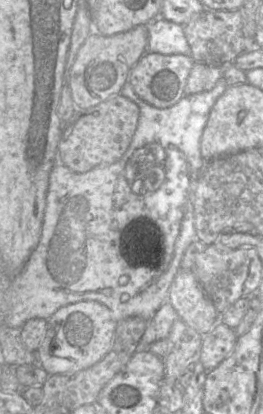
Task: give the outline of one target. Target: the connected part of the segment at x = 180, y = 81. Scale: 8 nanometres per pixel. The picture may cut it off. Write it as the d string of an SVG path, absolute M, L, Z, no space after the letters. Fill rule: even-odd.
M146 52L131 69L128 81L142 100L157 108L168 108L185 95L184 89L194 63L190 55Z

